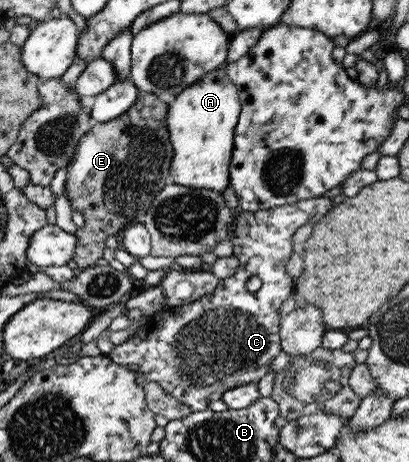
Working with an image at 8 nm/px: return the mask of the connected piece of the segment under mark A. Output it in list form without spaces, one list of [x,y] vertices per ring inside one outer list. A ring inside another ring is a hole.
[[[223,66],[208,72],[198,82],[176,94],[168,104],[167,128],[174,150],[169,169],[173,184],[223,194],[230,183],[229,168],[241,106],[238,90]]]

